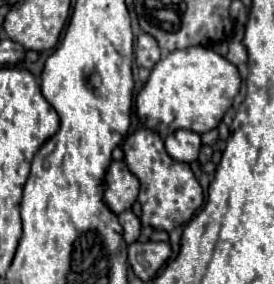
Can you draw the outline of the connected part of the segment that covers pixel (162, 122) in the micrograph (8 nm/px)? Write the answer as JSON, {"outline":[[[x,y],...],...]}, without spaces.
{"outline":[[[211,47],[177,49],[151,69],[149,81],[137,95],[137,115],[143,117],[153,131],[161,133],[161,137],[175,129],[189,129],[203,135],[219,125],[239,91],[241,75],[223,55]]]}

